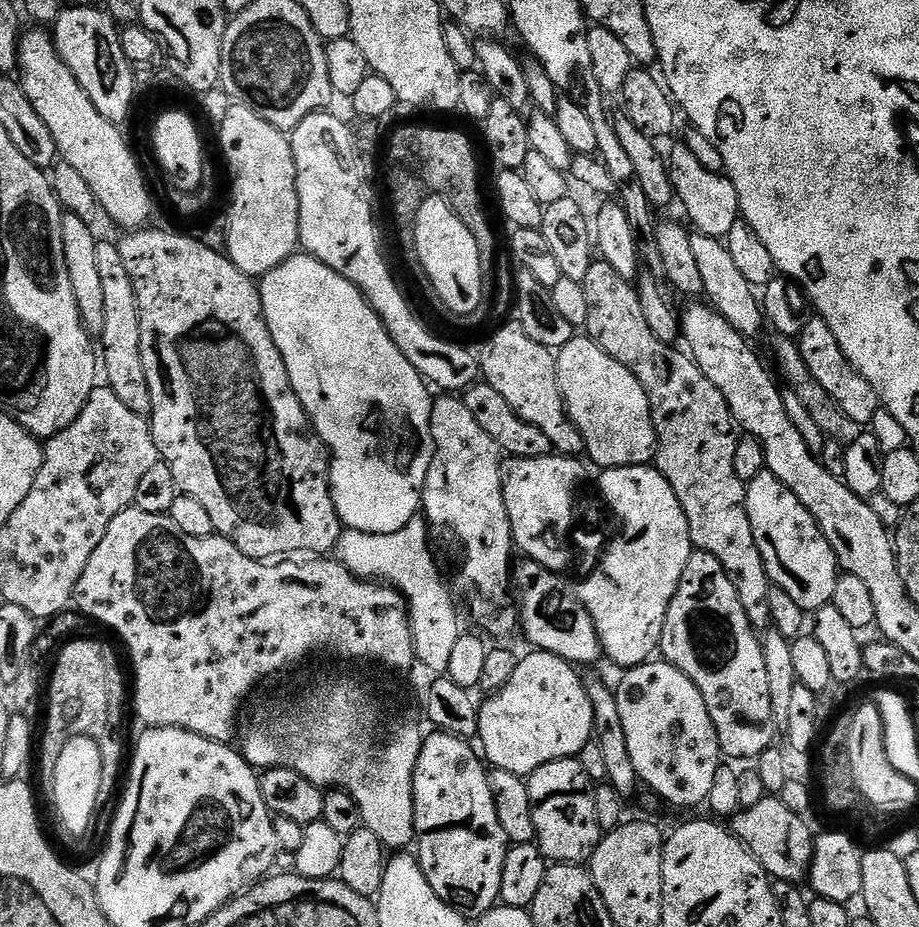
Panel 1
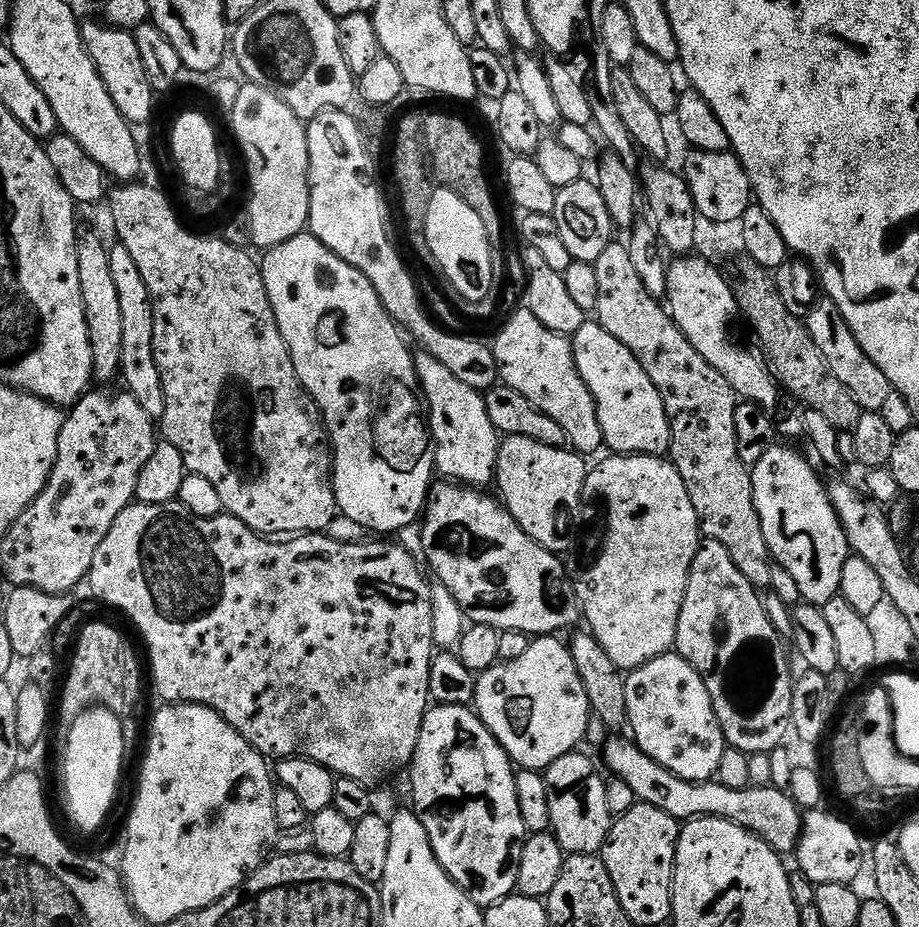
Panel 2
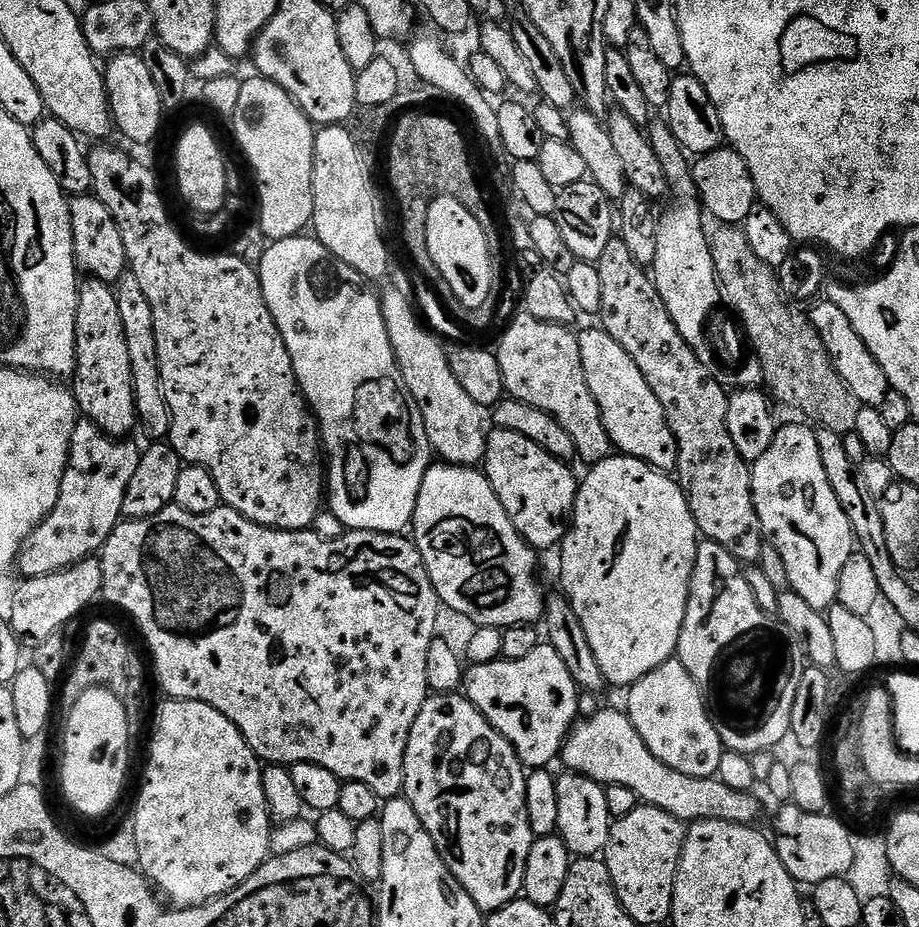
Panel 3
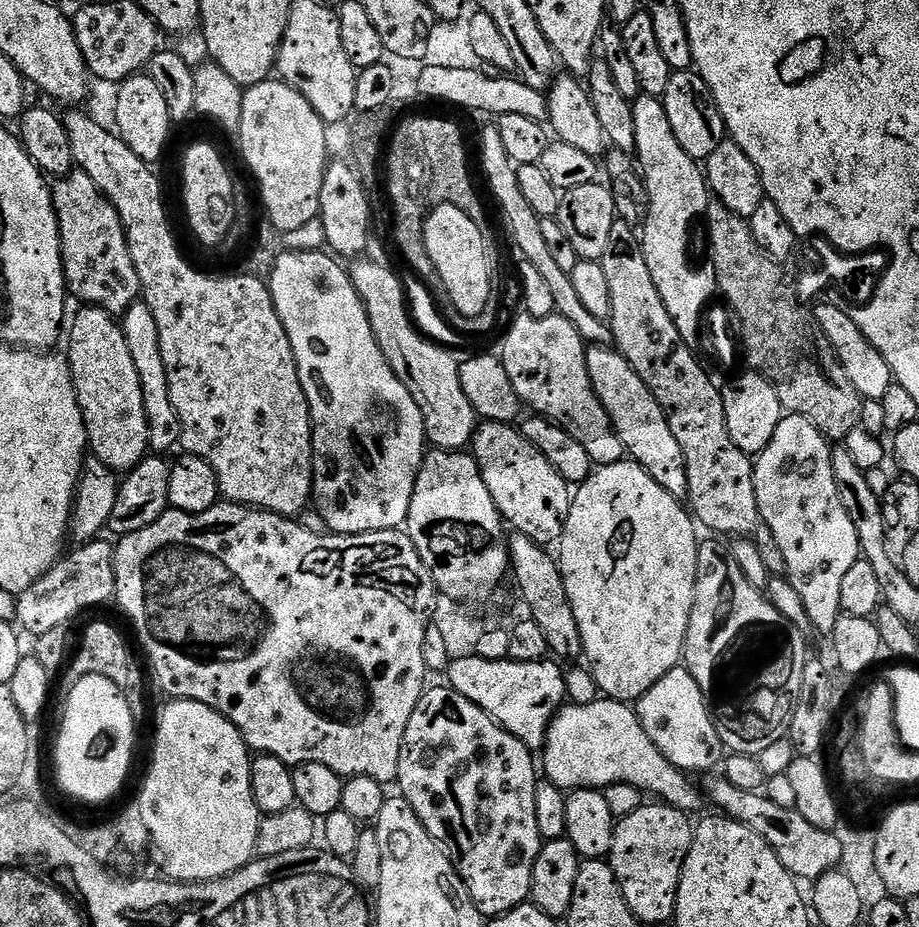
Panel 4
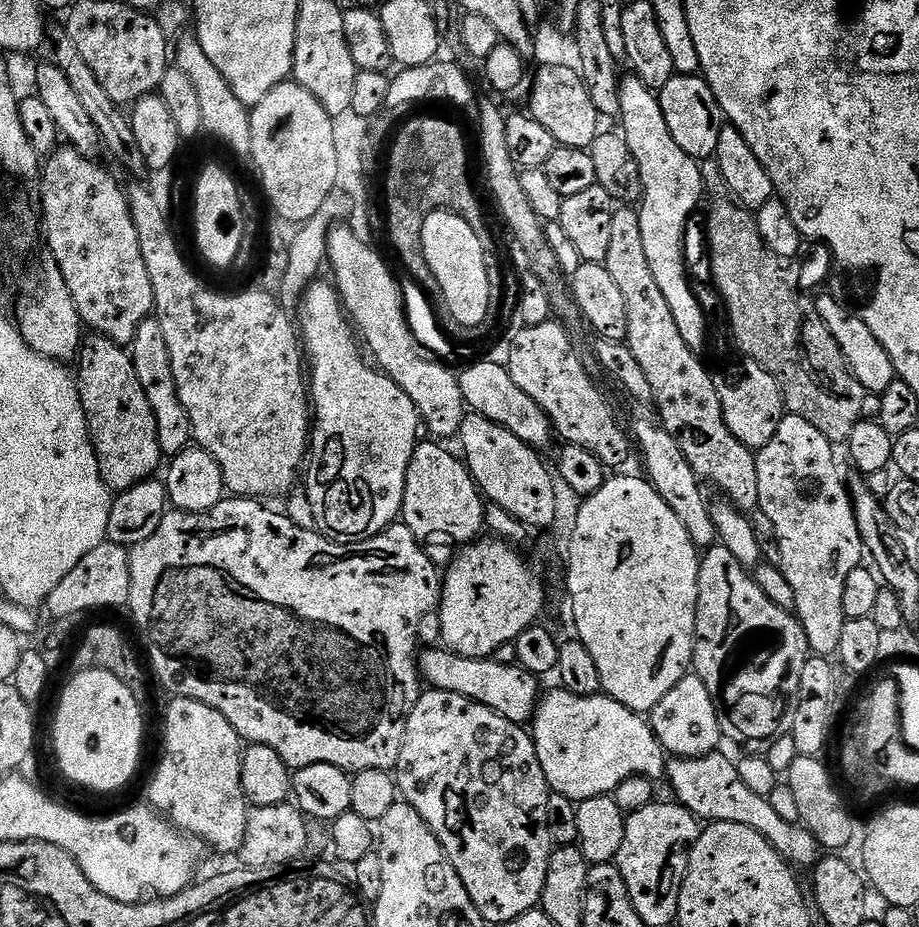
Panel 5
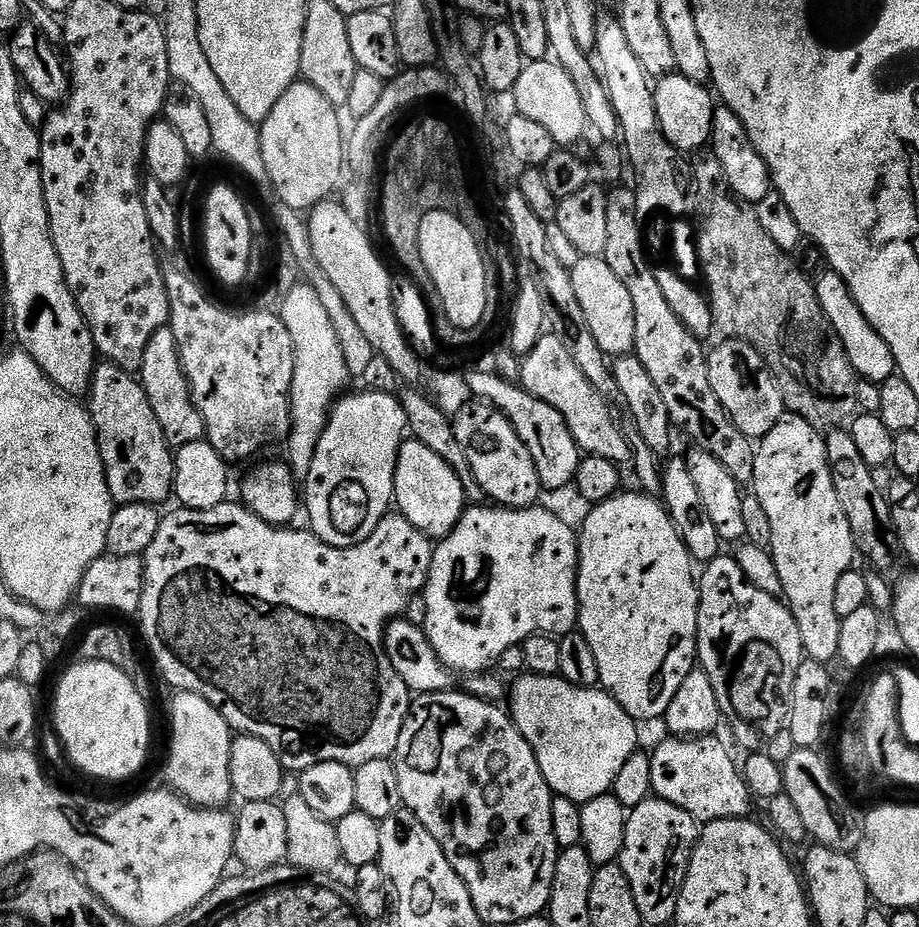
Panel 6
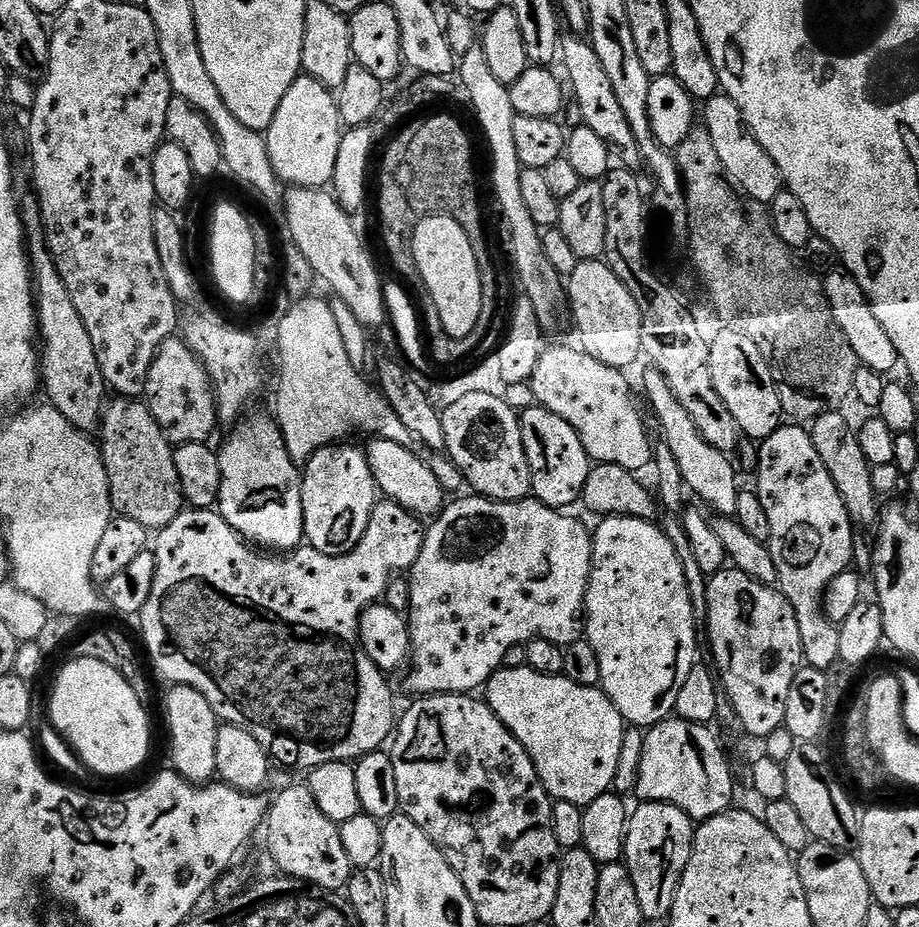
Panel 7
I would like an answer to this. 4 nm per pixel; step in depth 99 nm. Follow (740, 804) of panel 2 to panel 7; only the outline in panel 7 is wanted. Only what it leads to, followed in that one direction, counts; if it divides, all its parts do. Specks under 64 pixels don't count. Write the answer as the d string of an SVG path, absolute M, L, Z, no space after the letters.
M501 667L493 674L486 685L486 703L490 710L518 738L518 742L530 754L534 762L534 770L538 770L538 778L548 791L553 801L574 802L585 809L594 798L605 795L612 788L614 770L618 767L618 754L622 754L622 738L625 723L620 711L612 705L599 687L587 688L576 685L574 681L563 676L547 676L538 674L530 667Z

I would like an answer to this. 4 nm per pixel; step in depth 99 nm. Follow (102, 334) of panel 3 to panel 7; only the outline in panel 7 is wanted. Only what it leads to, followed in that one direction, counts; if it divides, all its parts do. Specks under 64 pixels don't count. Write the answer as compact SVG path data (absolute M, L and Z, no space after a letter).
M132 398L109 399L98 429L98 443L110 482L112 510L116 516L134 518L134 522L142 522L146 529L159 530L170 526L170 522L174 522L174 518L185 511L178 470L174 470L173 445L162 434L158 422L154 422L154 414L150 414L147 404Z

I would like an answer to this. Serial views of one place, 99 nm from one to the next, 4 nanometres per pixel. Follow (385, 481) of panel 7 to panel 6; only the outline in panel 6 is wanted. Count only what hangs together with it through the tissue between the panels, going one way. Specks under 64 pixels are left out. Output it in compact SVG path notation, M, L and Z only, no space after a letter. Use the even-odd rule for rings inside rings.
M415 438L405 439L398 450L396 473L394 474L395 507L399 515L406 517L422 535L433 542L439 542L454 530L462 518L466 499L458 474L434 454L434 450L422 446ZM400 507L400 508L399 508Z

